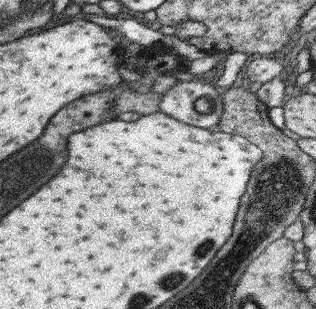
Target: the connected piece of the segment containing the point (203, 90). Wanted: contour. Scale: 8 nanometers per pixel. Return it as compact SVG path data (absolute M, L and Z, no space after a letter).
M176 80L176 84L162 93L158 109L182 123L215 129L222 111L221 90L200 80Z

